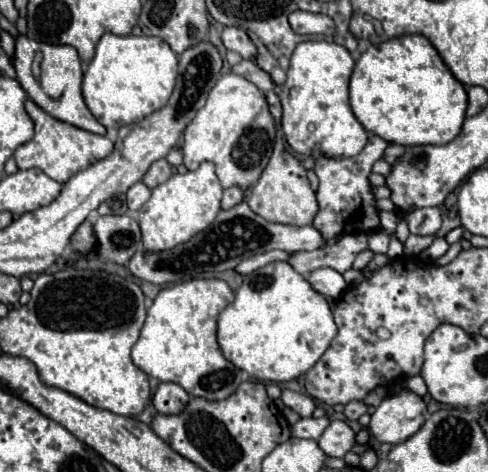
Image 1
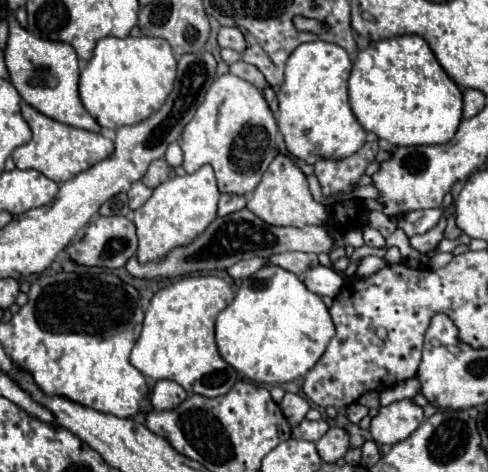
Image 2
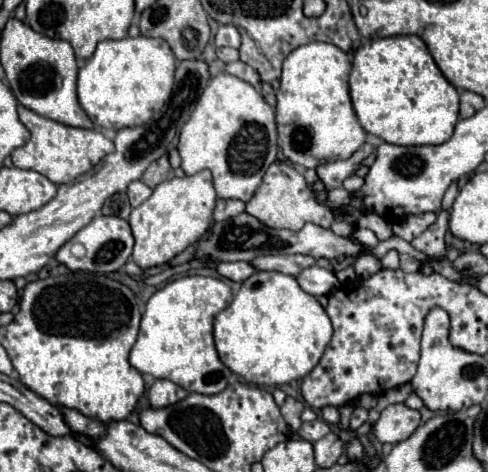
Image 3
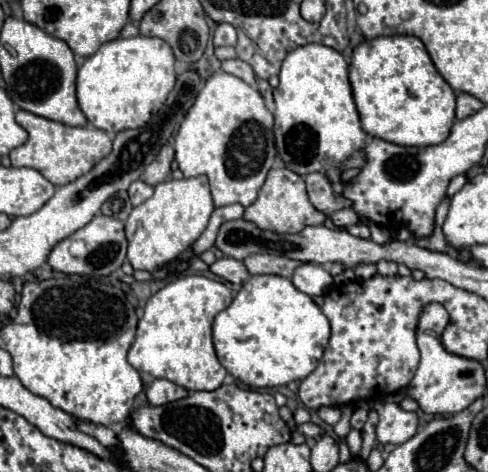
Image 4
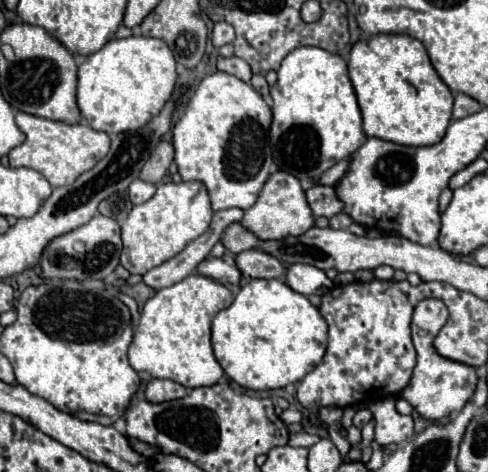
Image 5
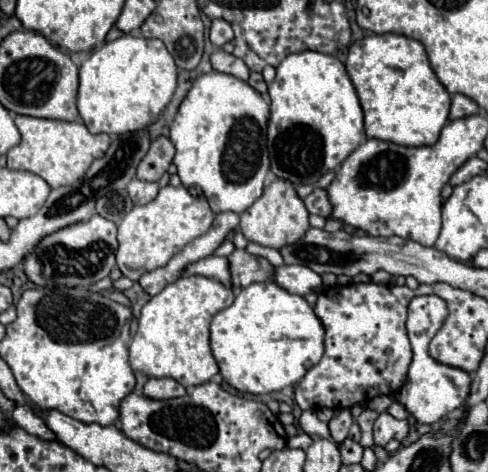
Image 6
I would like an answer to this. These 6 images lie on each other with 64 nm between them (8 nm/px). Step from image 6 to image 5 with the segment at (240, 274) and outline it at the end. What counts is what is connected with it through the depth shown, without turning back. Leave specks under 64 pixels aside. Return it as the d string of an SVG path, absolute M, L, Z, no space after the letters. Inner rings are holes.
M260 250L240 252L234 256L234 260L236 260L236 266L238 266L244 280L252 280L252 278L264 278L264 280L278 278L278 280L282 280L286 274L286 268L278 258L274 258L266 252L260 252Z

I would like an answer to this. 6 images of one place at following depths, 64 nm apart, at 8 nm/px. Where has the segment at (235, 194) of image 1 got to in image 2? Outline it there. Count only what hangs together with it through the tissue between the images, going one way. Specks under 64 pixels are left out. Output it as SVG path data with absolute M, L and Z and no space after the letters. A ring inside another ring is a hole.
M222 194L220 202L218 202L218 216L228 216L228 214L234 214L234 212L240 212L244 206L246 206L244 196Z

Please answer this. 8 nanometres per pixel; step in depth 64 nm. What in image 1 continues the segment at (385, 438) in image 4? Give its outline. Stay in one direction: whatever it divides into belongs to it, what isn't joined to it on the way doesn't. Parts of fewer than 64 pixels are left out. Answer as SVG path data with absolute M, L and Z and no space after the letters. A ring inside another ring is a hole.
M402 390L400 394L382 400L372 414L368 428L378 442L400 444L412 436L412 432L420 430L420 424L424 424L424 414L424 400L408 390Z

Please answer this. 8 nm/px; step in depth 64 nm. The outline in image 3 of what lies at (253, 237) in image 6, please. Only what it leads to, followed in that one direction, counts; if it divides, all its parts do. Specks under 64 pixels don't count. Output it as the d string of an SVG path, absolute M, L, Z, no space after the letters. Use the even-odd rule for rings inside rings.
M272 164L268 172L264 174L264 180L250 202L246 202L246 212L254 218L258 218L264 226L276 228L276 230L300 230L304 224L312 222L322 228L330 228L332 224L332 210L324 204L318 204L312 196L312 192L306 186L304 176L294 170L288 164Z

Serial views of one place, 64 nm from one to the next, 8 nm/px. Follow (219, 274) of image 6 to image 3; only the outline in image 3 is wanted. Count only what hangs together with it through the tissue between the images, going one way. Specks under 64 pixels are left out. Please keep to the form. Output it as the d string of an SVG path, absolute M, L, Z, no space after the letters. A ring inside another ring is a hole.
M218 262L216 270L220 276L232 282L244 282L254 272L254 268L248 262Z

